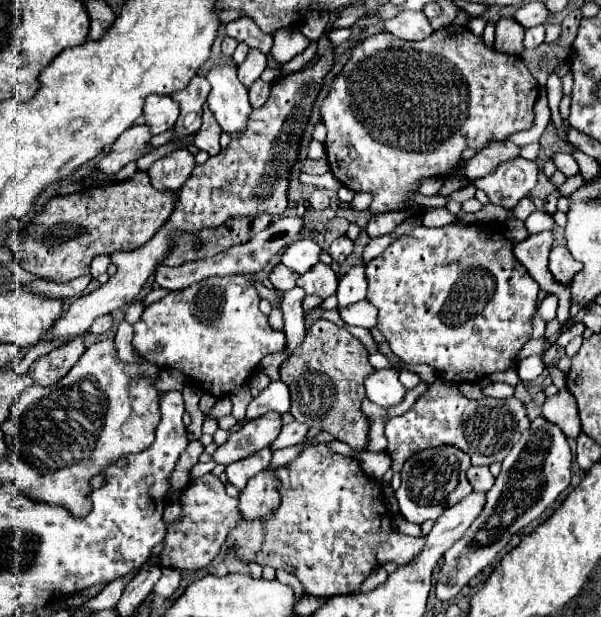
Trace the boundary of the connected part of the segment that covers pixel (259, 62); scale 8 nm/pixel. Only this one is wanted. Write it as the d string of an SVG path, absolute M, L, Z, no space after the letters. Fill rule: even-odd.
M257 49L249 51L247 59L239 65L239 79L241 79L241 83L245 87L251 87L259 79L259 75L263 73L265 65L267 65L267 59L265 59L265 55L261 51L257 51Z

